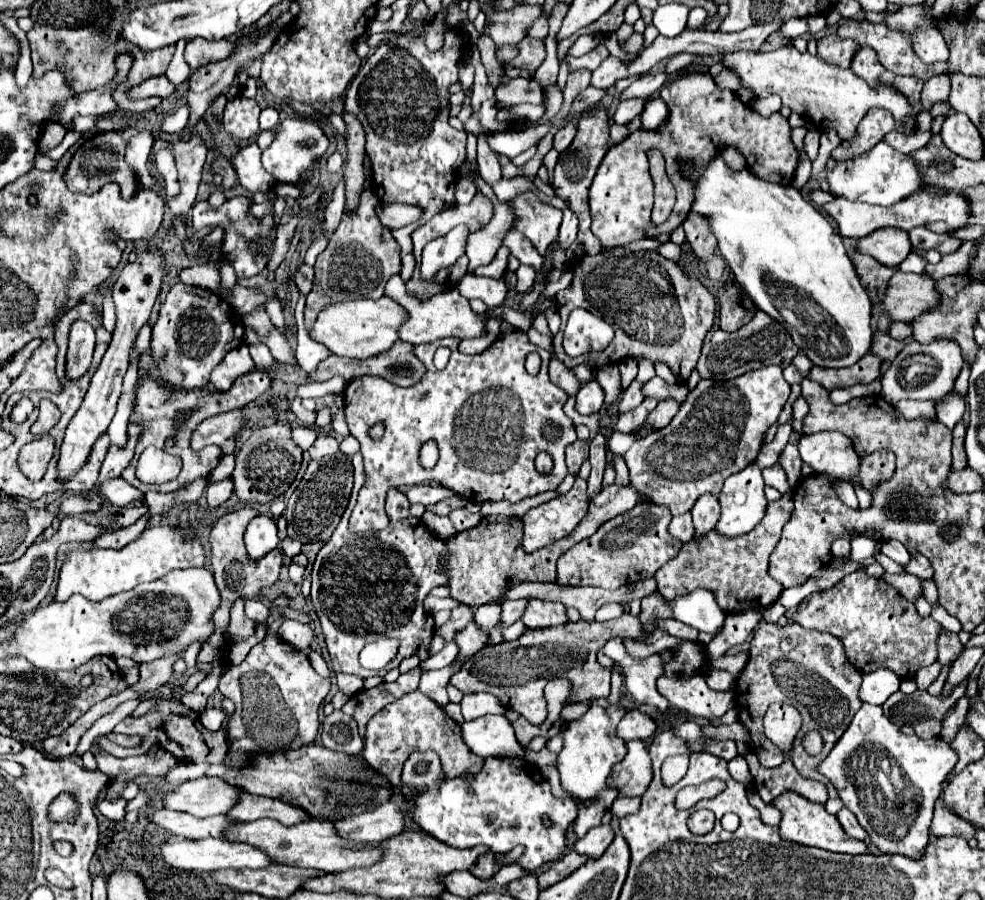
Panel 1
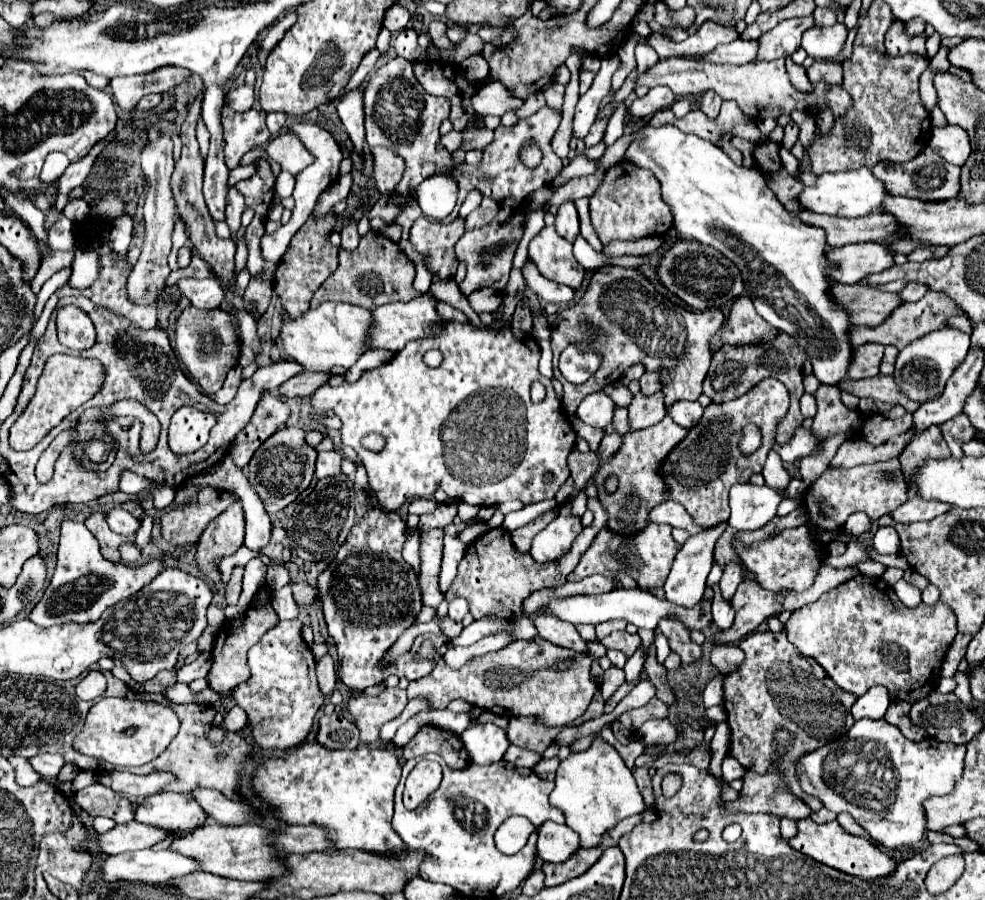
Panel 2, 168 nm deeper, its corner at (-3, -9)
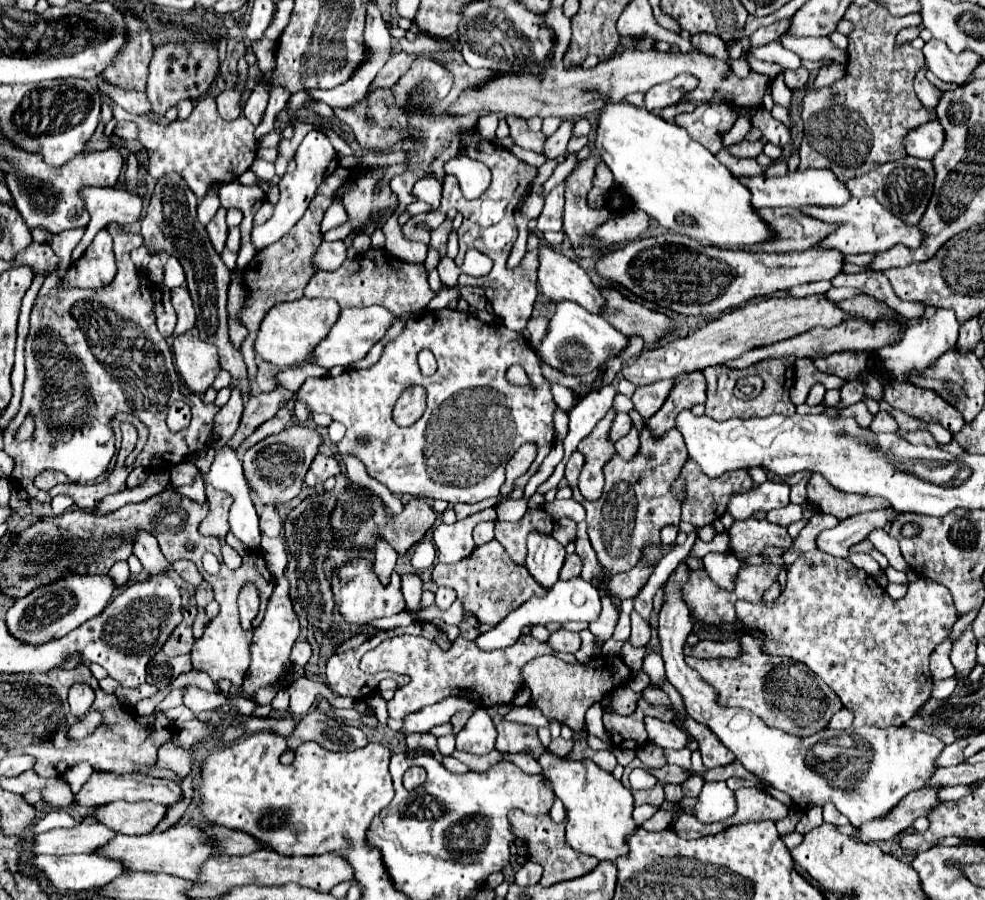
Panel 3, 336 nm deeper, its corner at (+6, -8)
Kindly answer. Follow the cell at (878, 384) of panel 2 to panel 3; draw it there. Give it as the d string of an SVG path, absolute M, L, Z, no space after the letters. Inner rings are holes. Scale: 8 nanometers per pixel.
M891 381L883 387L883 399L897 411L905 411L923 423L939 423L953 435L965 425L963 415L945 403L935 391L921 389L913 383Z

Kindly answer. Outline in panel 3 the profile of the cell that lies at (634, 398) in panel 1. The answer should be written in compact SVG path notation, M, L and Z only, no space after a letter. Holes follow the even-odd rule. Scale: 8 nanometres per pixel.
M825 295L769 297L759 303L747 303L745 307L725 311L719 319L709 321L705 327L697 329L693 335L665 341L663 345L655 349L643 351L637 359L625 365L621 373L635 387L643 387L659 379L671 379L683 371L695 371L695 369L705 369L709 365L727 363L729 359L737 359L737 355L743 355L745 351L751 351L753 347L773 345L815 327L837 327L837 323L843 323L847 319L851 319L851 315L843 311L837 303L829 301Z

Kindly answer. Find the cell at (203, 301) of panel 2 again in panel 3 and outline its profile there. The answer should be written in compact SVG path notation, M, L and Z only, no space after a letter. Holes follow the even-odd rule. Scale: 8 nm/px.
M173 287L171 289L171 299L173 299L173 307L177 311L177 327L173 331L173 335L181 335L187 329L193 327L195 323L195 311L193 311L193 301L191 295L187 291L187 287Z

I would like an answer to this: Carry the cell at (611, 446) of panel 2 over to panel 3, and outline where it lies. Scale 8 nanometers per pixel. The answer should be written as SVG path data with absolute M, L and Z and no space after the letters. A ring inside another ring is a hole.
M617 413L617 415L615 415L615 419L613 419L613 423L611 423L609 441L611 441L611 443L619 441L621 437L625 437L625 435L627 435L627 431L629 431L629 429L631 429L631 419L629 419L629 415L627 415L627 413Z

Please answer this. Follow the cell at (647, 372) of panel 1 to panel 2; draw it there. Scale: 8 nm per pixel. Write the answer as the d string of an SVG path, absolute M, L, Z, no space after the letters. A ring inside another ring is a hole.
M641 364L634 365L626 370L619 382L627 386L632 380L639 380L645 373L645 368Z

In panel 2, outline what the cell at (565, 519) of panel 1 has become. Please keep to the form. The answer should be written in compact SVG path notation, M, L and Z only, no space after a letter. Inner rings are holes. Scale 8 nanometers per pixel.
M564 504L560 516L534 536L530 554L536 562L556 562L570 550L574 538L580 532L582 532L580 518L574 518L570 514L568 504Z

